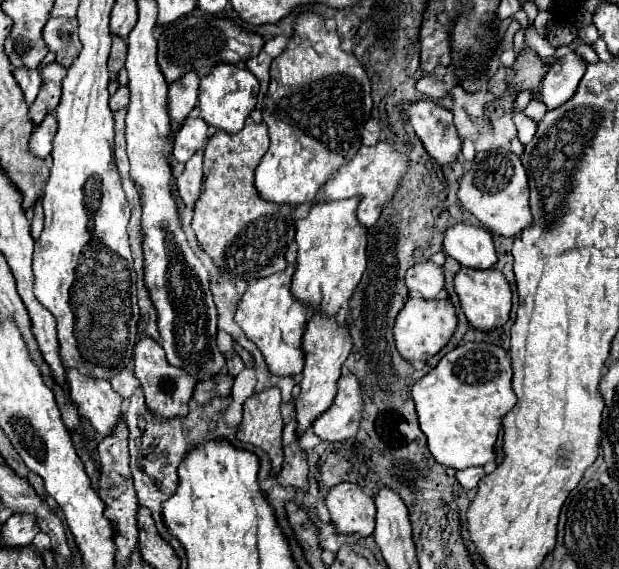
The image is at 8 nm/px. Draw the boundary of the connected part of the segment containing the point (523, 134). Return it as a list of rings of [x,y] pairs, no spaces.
[[[514,110],[512,120],[514,120],[516,128],[518,128],[518,138],[520,138],[520,142],[526,144],[528,140],[532,140],[532,136],[534,136],[534,132],[536,132],[536,122],[532,122],[522,110]]]

